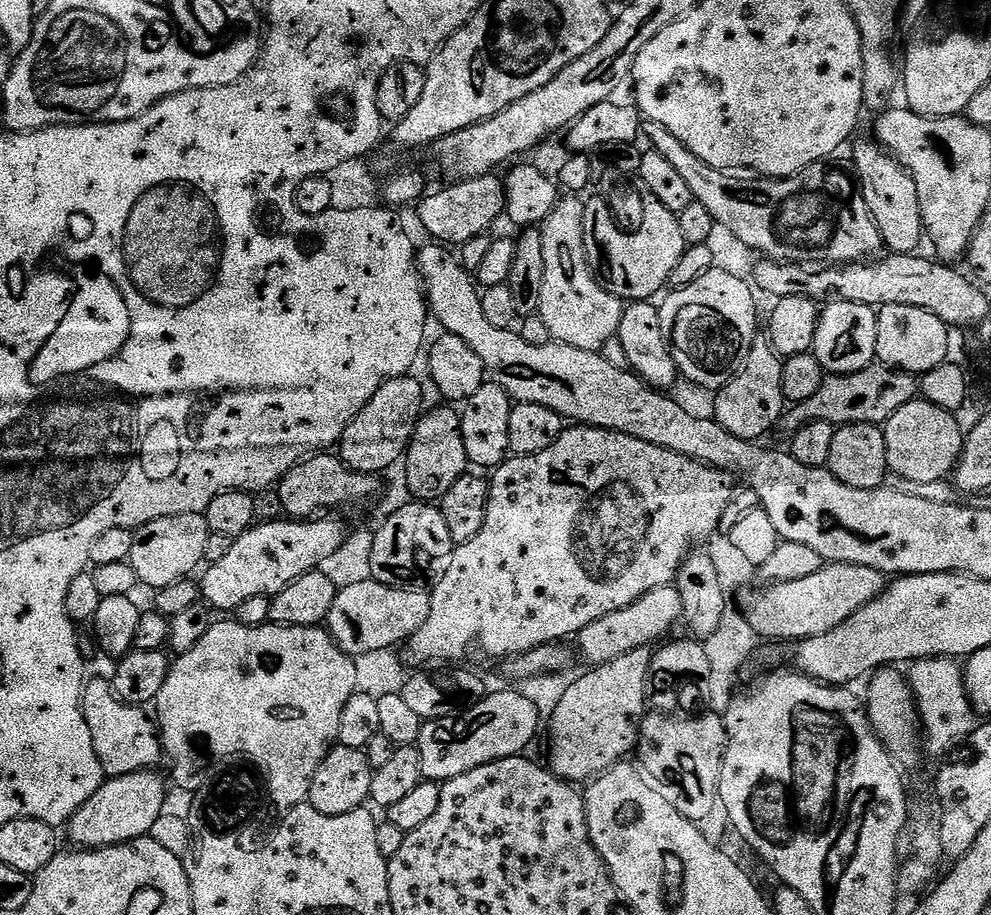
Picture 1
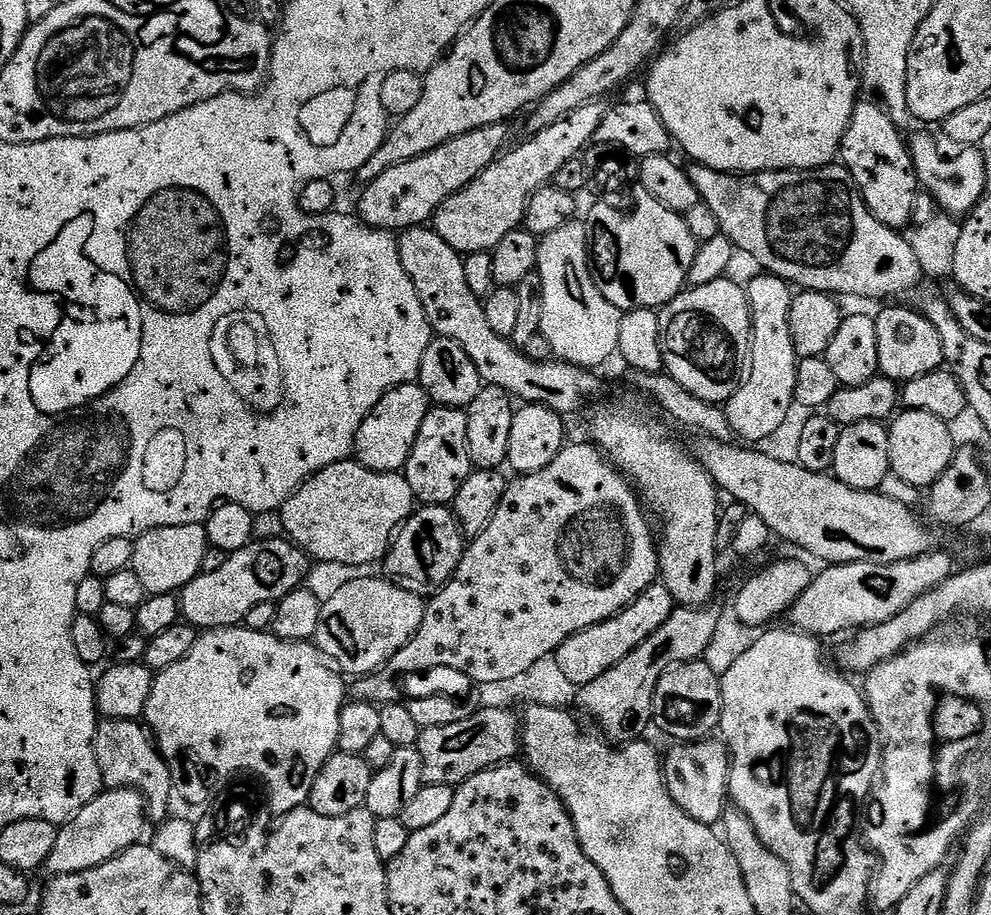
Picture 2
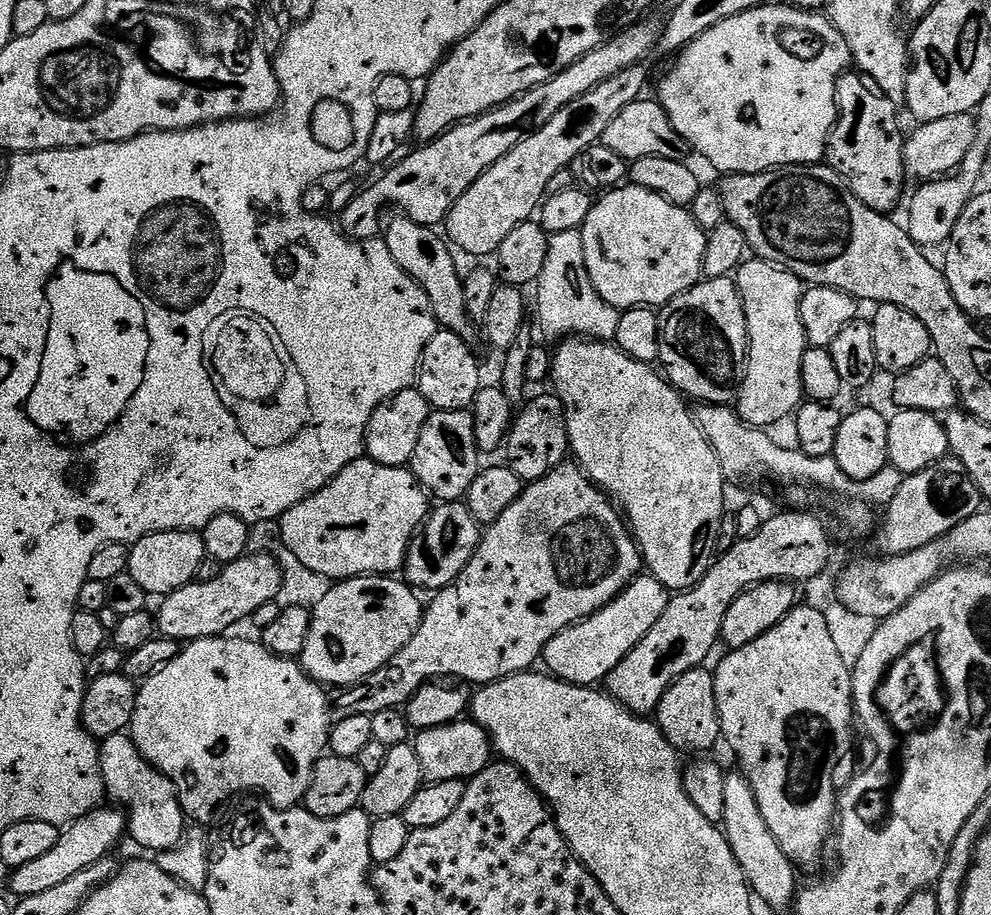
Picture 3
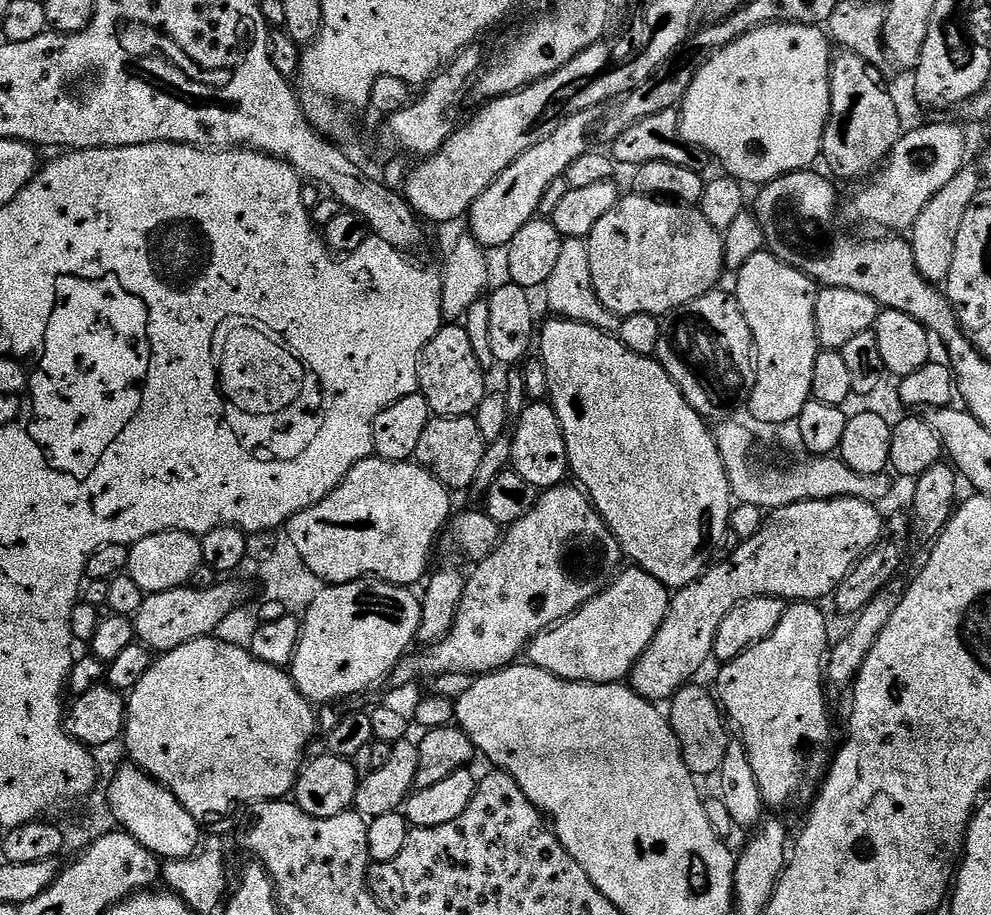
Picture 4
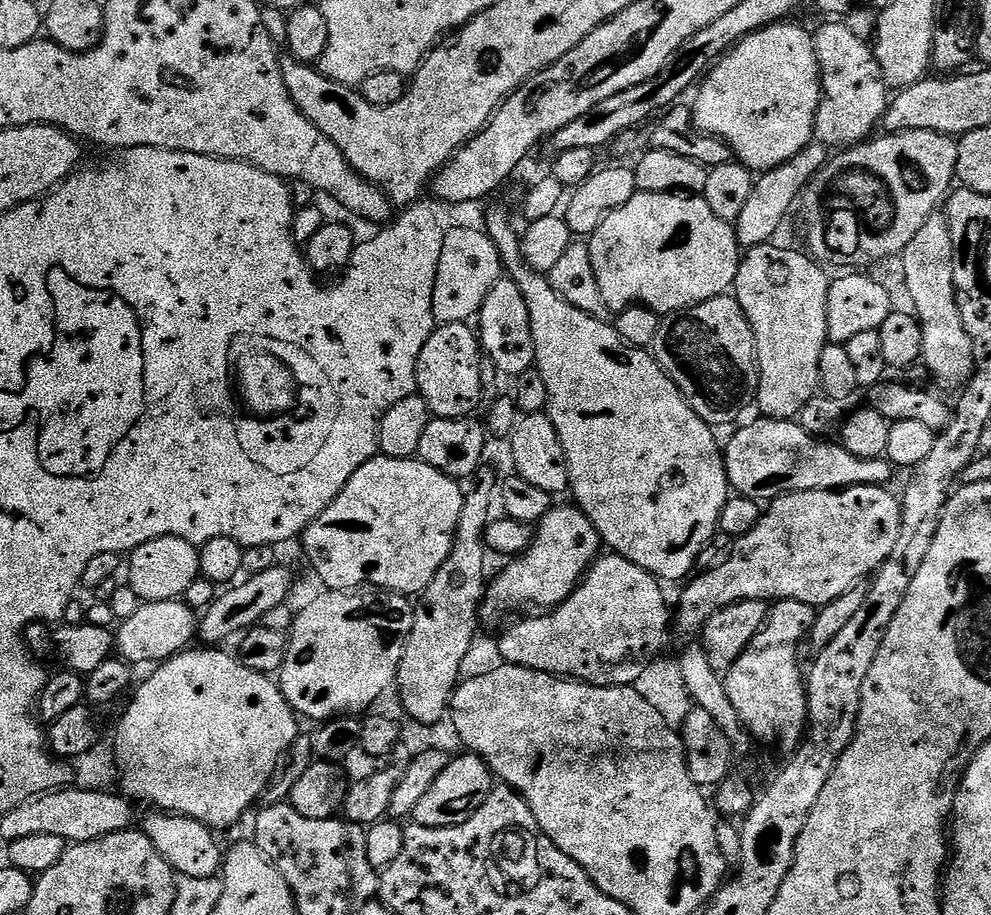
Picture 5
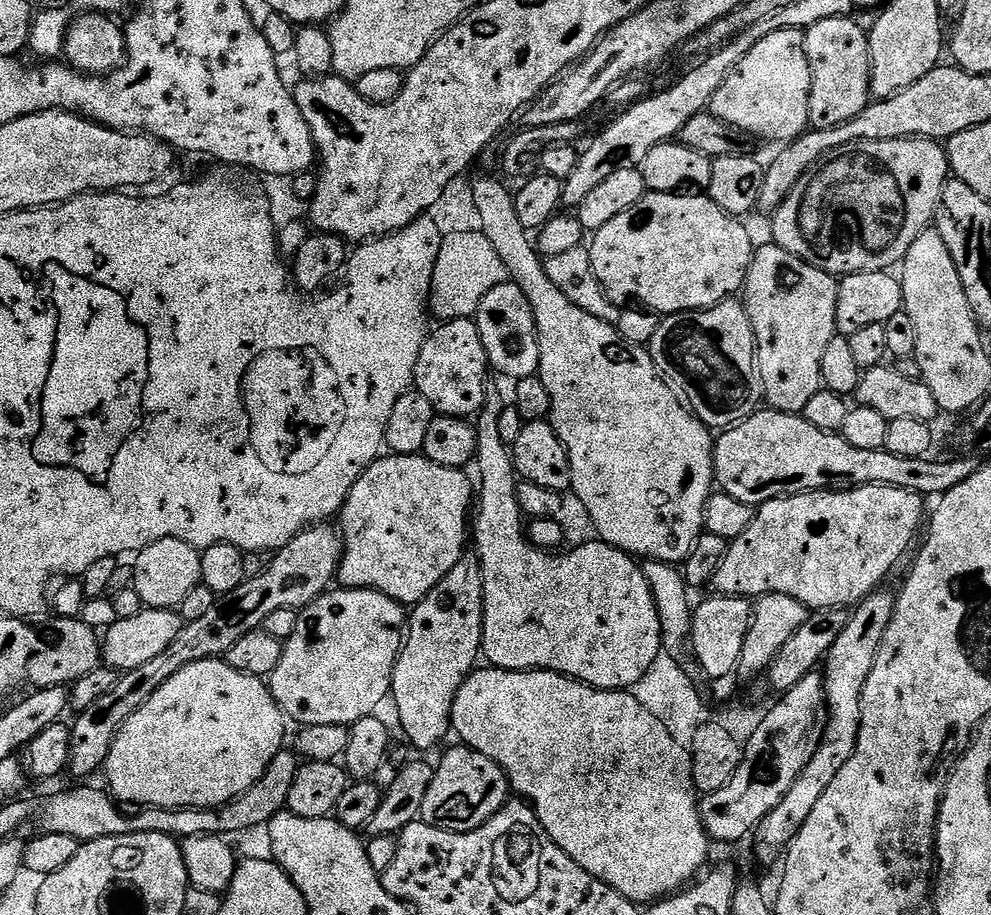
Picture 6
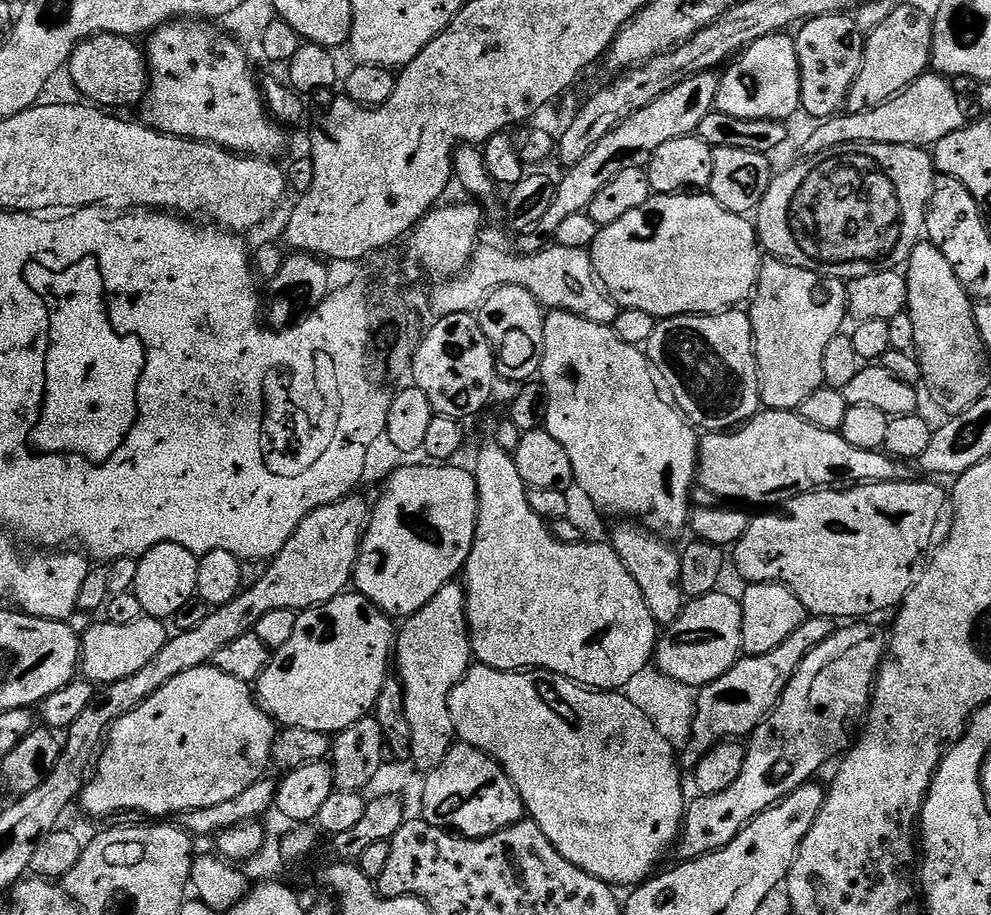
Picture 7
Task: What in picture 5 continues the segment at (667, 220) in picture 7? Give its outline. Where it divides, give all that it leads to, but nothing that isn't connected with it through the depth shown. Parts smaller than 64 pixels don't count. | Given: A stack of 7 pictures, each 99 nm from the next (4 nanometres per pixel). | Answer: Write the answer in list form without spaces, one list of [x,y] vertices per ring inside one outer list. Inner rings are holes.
[[[637,191],[630,202],[600,223],[587,245],[594,278],[598,278],[598,290],[606,306],[616,314],[634,304],[643,304],[661,314],[680,312],[683,308],[693,308],[695,304],[725,295],[735,285],[742,259],[736,229],[729,221],[718,218],[699,195],[674,192]]]

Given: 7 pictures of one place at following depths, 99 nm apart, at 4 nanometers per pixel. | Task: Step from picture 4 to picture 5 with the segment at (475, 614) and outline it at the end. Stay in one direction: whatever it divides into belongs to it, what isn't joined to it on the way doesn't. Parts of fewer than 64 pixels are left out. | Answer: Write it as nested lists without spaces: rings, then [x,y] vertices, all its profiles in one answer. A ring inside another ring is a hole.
[[[553,506],[535,525],[529,548],[509,559],[505,563],[508,565],[497,574],[496,581],[487,585],[482,605],[485,617],[500,616],[527,604],[533,604],[536,610],[551,610],[561,604],[584,579],[601,555],[602,541],[588,515],[579,506],[571,507]]]

